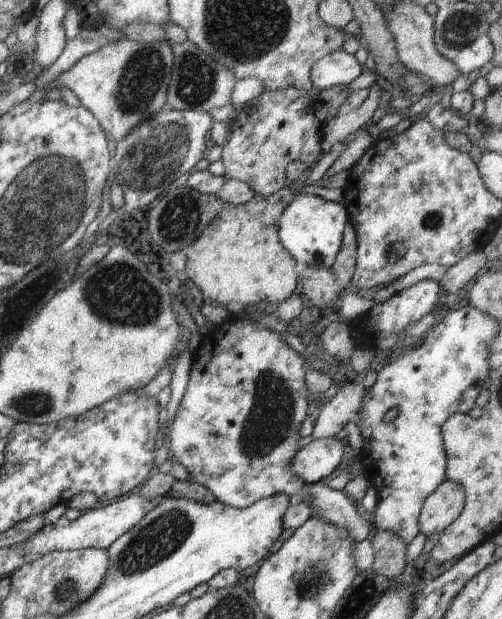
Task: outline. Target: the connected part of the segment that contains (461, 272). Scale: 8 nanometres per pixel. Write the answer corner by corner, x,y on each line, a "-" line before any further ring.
483,250
466,255
447,270
439,281
440,287
446,290
446,293
458,293
462,287
468,285
468,281
472,281
480,273
486,262

